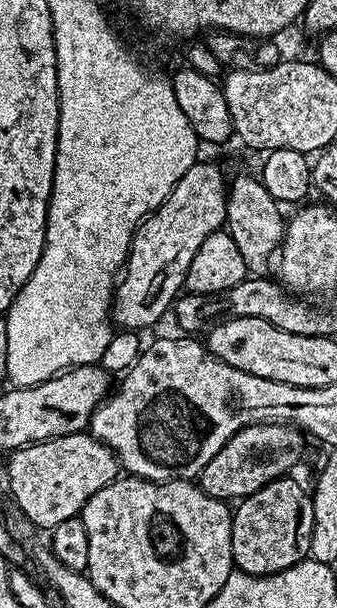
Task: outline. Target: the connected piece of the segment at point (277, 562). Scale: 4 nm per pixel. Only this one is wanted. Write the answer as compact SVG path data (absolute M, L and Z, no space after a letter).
M294 477L273 479L233 508L232 557L237 570L249 575L271 575L309 556L314 501L307 488L305 491L290 478Z

